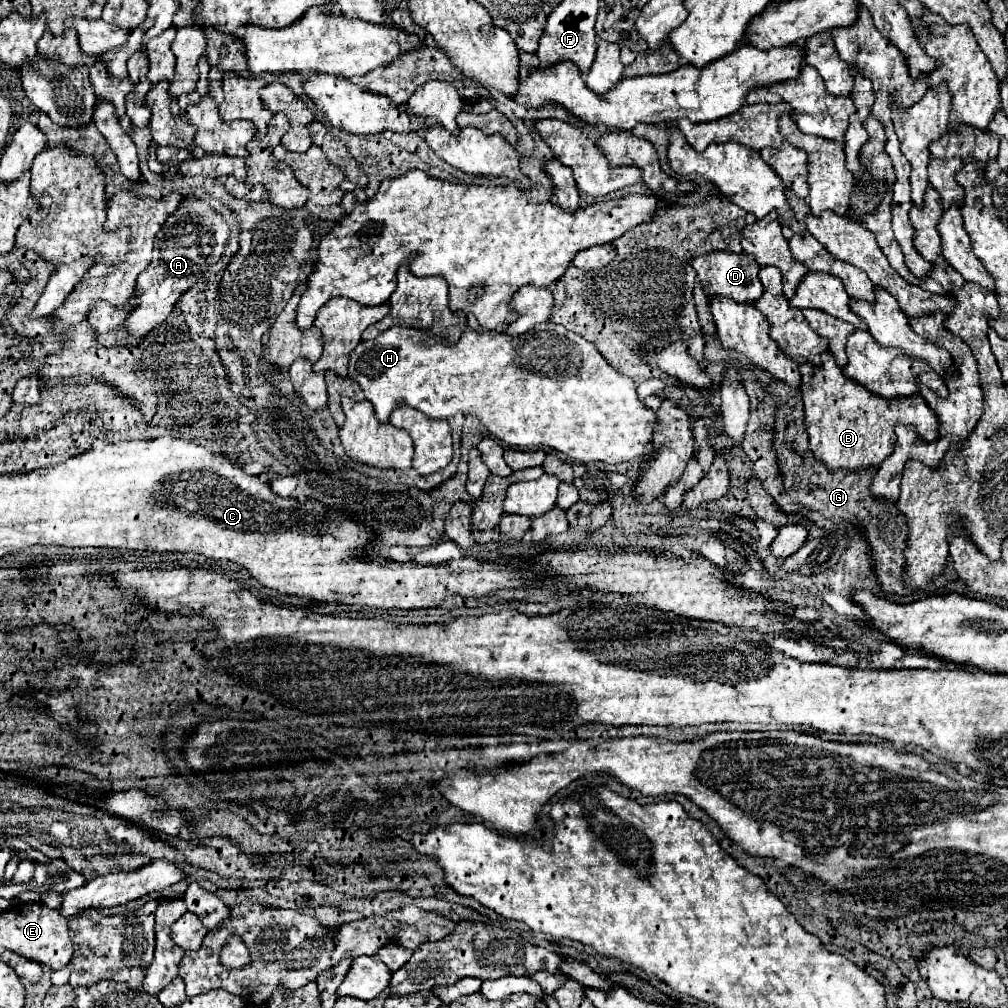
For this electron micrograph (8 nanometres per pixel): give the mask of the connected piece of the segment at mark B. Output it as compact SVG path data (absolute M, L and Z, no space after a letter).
M830 351L822 355L822 365L802 363L800 375L806 411L804 423L810 435L810 447L828 469L842 467L858 471L880 465L894 451L896 423L912 423L926 441L936 441L938 437L938 417L922 397L902 397L902 401L882 401L882 397L872 397L862 385L854 385L854 381L844 377Z

